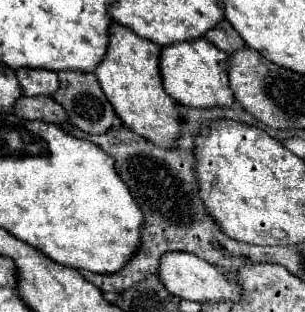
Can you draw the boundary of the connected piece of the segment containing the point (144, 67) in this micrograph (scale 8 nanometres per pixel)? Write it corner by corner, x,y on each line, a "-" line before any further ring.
114,24
110,28
108,54
94,74
116,114
132,132
152,140
152,144
160,144
162,148
174,148
182,132
182,116
176,110
178,102
170,98
162,86
160,52
162,46
136,36
122,24

